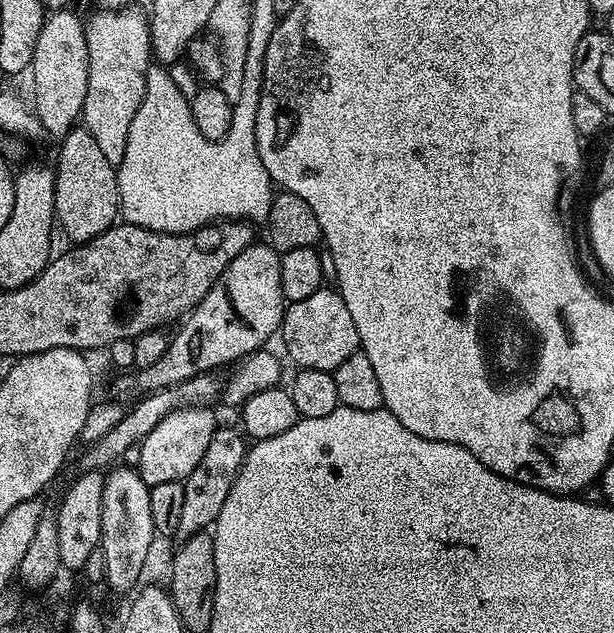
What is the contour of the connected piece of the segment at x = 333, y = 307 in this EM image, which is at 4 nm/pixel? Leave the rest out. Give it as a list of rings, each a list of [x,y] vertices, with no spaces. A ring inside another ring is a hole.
[[[322,286],[315,290],[315,294],[294,300],[286,307],[279,340],[285,343],[286,354],[297,363],[298,369],[310,368],[333,373],[359,350],[359,334],[351,313],[347,311],[347,302],[343,302],[340,292],[329,286]]]

